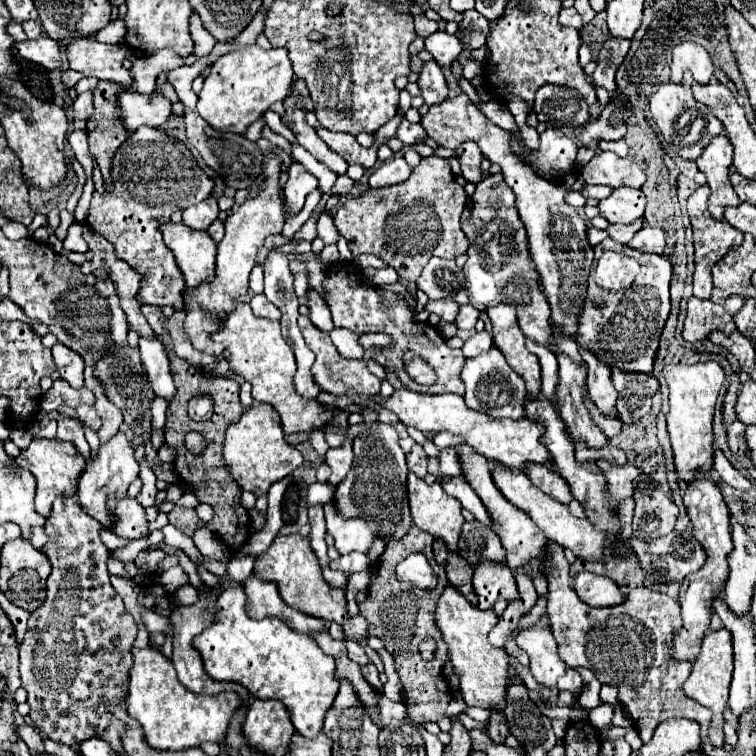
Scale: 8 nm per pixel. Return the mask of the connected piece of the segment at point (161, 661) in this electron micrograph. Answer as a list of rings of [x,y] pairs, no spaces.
[[[156,647],[132,649],[134,665],[130,669],[128,681],[128,715],[136,719],[144,733],[146,741],[154,749],[162,751],[180,751],[188,747],[198,747],[204,741],[220,743],[226,737],[228,725],[242,705],[242,699],[230,693],[218,695],[196,695],[184,689],[176,677],[176,669],[168,657],[162,655]]]

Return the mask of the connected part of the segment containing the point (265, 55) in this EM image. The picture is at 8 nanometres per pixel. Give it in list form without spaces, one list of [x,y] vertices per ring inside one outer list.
[[[258,45],[242,47],[228,55],[222,55],[210,69],[204,87],[198,95],[198,113],[214,129],[224,133],[244,135],[248,125],[258,121],[270,105],[284,101],[290,95],[294,71],[286,49],[260,49]]]

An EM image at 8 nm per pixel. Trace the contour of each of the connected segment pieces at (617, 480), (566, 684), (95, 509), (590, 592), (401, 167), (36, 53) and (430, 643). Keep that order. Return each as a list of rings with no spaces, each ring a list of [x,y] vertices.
[[[626,463],[626,465],[614,465],[614,471],[608,471],[604,475],[608,479],[608,491],[620,503],[622,499],[632,495],[632,481],[634,477],[640,475],[640,469],[632,463]]]
[[[568,669],[566,675],[560,677],[560,681],[558,681],[558,689],[566,689],[566,691],[572,691],[572,693],[576,693],[580,687],[582,687],[582,677],[574,669]]]
[[[118,433],[108,443],[100,445],[98,457],[88,463],[88,469],[84,471],[84,475],[80,477],[80,483],[78,483],[78,495],[76,495],[78,497],[78,503],[82,503],[82,509],[90,517],[94,517],[104,529],[112,529],[116,519],[114,519],[114,513],[108,509],[108,497],[110,495],[114,495],[116,499],[126,497],[128,485],[136,477],[138,477],[138,463],[134,459],[134,449],[130,447],[126,435],[124,433]]]
[[[594,573],[576,575],[574,591],[590,607],[614,607],[624,601],[624,593],[612,579]]]
[[[396,155],[388,161],[384,161],[372,175],[370,175],[370,187],[386,187],[402,183],[410,177],[412,167],[404,161],[402,155]]]
[[[38,37],[34,41],[22,41],[22,43],[14,43],[12,53],[16,57],[28,59],[32,63],[42,65],[44,69],[52,71],[52,69],[60,69],[62,65],[62,53],[60,53],[60,45],[50,39],[50,37]]]
[[[426,639],[426,641],[422,641],[422,643],[418,645],[418,651],[420,651],[422,659],[426,659],[426,661],[434,659],[434,653],[436,653],[436,641],[434,641],[434,639]]]

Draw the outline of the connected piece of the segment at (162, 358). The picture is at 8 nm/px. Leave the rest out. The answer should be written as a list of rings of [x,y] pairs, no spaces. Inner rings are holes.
[[[140,337],[138,349],[142,353],[142,363],[148,371],[148,379],[150,379],[154,393],[158,397],[164,397],[166,401],[170,401],[176,389],[174,389],[174,381],[172,381],[166,349],[164,349],[162,341],[156,339],[156,337],[152,337],[152,339]]]

